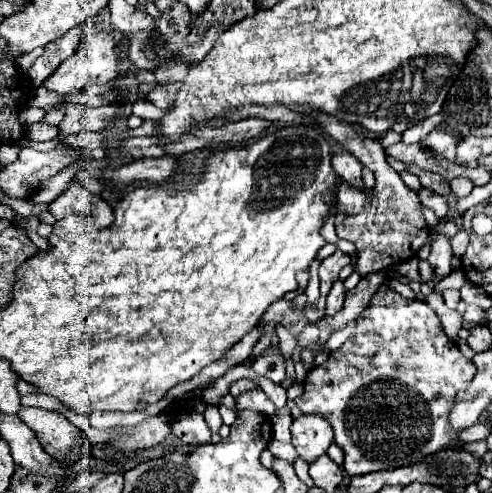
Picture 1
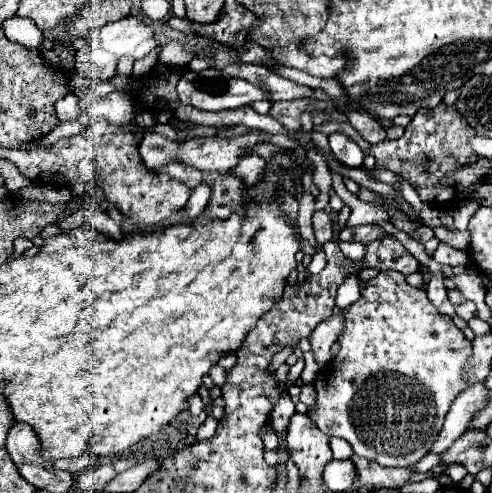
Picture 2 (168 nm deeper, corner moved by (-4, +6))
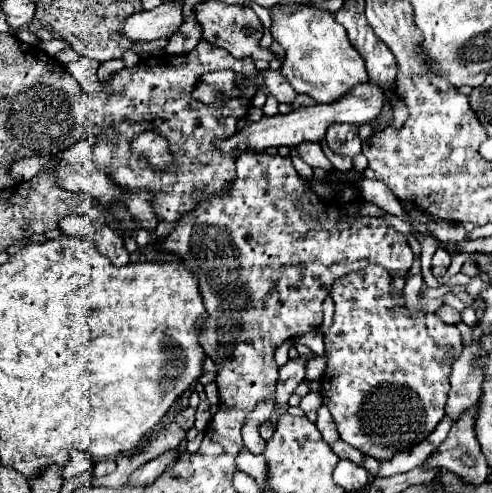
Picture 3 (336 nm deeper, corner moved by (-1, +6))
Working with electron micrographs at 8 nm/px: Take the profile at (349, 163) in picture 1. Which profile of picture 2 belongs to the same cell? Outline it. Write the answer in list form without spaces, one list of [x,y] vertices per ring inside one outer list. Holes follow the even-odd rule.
[[[340,132],[330,134],[328,140],[330,140],[330,150],[336,156],[336,160],[340,160],[348,168],[362,168],[364,152],[354,140],[350,140],[346,134],[340,134]]]

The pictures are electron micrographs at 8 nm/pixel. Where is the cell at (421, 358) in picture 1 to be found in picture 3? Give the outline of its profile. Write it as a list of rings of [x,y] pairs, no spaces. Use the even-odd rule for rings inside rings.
[[[379,266],[349,272],[333,282],[331,298],[335,302],[335,318],[325,334],[327,370],[321,378],[321,396],[333,414],[341,440],[377,460],[409,450],[435,430],[439,420],[445,416],[443,404],[447,402],[451,372],[447,362],[433,360],[437,346],[427,334],[425,318],[413,318],[405,308],[405,298],[395,298],[391,288],[391,276]]]

